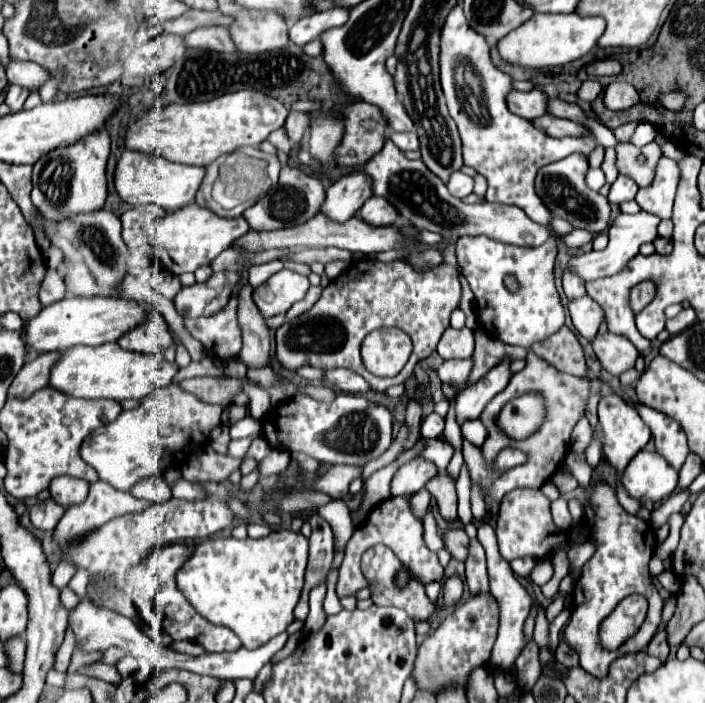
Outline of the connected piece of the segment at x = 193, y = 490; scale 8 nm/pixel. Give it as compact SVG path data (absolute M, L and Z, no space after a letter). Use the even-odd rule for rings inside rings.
M180 479L180 481L172 487L172 493L174 493L174 497L178 497L178 499L188 499L188 501L192 501L192 499L202 499L202 497L206 495L200 483L190 483L190 481L184 481L184 479Z

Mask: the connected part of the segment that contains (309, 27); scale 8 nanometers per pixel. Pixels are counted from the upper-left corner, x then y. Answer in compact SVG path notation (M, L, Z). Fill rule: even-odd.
M334 7L334 9L328 9L328 11L320 11L320 13L312 13L312 15L300 17L298 23L290 25L290 41L300 45L300 47L304 47L306 43L318 39L322 31L346 23L348 11L350 9Z

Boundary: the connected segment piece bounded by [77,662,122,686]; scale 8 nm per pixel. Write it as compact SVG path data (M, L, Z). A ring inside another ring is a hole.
M101 662L85 665L77 672L82 675L103 680L115 686L117 686L122 680L116 666L103 664Z

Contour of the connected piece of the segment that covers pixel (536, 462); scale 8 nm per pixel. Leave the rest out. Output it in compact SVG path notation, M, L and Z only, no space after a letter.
M528 351L526 356L526 367L520 371L520 373L514 373L510 383L506 385L506 389L502 393L498 393L494 399L488 401L488 405L484 407L484 411L480 413L480 421L484 423L486 431L488 431L488 437L482 445L482 453L488 461L492 461L502 449L506 447L514 447L514 441L512 439L506 439L506 435L502 435L498 431L498 427L494 427L494 417L498 415L498 411L504 407L506 401L526 393L526 391L540 391L544 393L544 399L546 399L546 409L548 409L548 417L544 421L544 425L540 427L540 431L526 439L524 445L520 447L520 451L524 449L528 453L528 459L524 465L520 467L514 467L510 471L506 471L500 479L494 481L492 485L492 497L496 501L500 501L508 491L512 489L518 489L518 487L532 487L532 489L540 489L560 467L562 459L566 457L568 453L568 445L570 445L570 433L572 433L572 427L576 425L576 421L580 419L580 415L584 413L584 405L588 401L588 391L590 391L590 385L588 385L588 379L582 379L582 377L572 377L568 373L560 373L550 364L545 364L545 361L535 356Z

